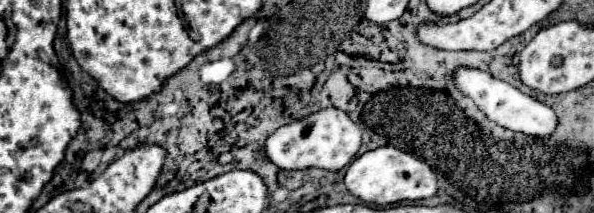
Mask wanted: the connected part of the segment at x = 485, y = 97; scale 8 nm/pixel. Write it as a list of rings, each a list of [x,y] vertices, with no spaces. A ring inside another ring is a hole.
[[[459,68],[455,74],[455,84],[457,88],[471,96],[473,102],[487,114],[489,120],[497,122],[499,126],[507,128],[507,130],[515,130],[515,132],[523,132],[527,136],[535,136],[535,138],[549,138],[555,128],[557,128],[557,114],[553,108],[541,104],[539,100],[519,92],[515,86],[493,78],[491,74],[483,72],[483,70],[473,70],[473,68]]]

